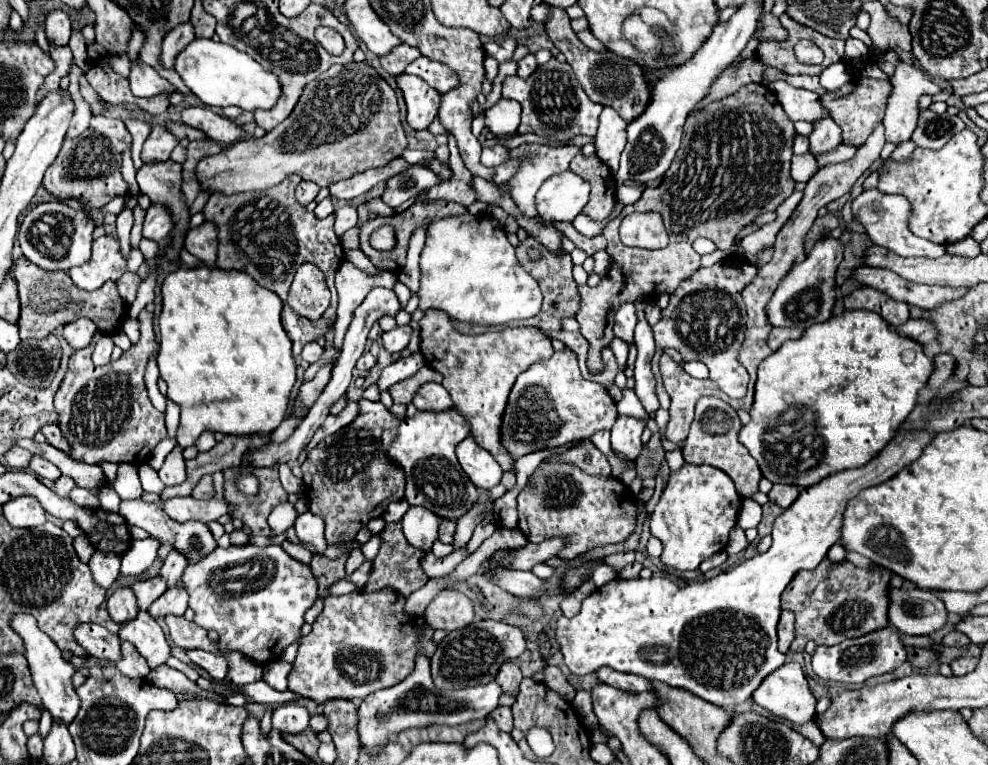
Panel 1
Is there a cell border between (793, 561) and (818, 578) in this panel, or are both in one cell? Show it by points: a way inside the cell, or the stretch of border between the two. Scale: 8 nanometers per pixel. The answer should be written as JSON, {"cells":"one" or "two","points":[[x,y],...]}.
{"cells":"two","points":[[781,601],[783,591],[789,586],[789,583],[792,583],[792,580],[796,578],[799,571],[813,570],[819,566],[823,559],[827,558]]}

